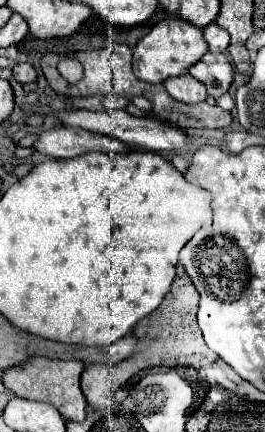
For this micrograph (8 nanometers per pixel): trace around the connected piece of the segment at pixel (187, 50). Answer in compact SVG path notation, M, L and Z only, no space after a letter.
M169 17L157 23L133 49L133 73L139 81L145 83L163 83L167 77L183 75L189 67L207 53L207 43L201 29L179 19Z

